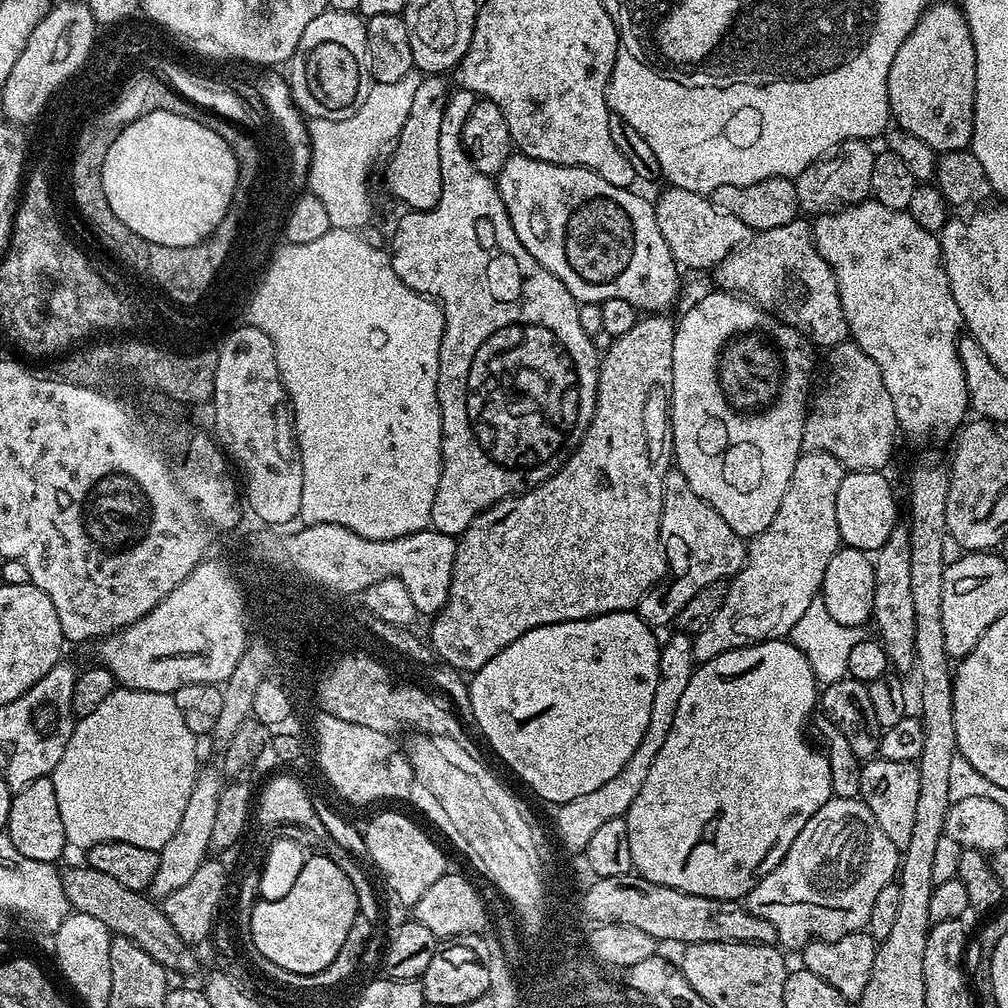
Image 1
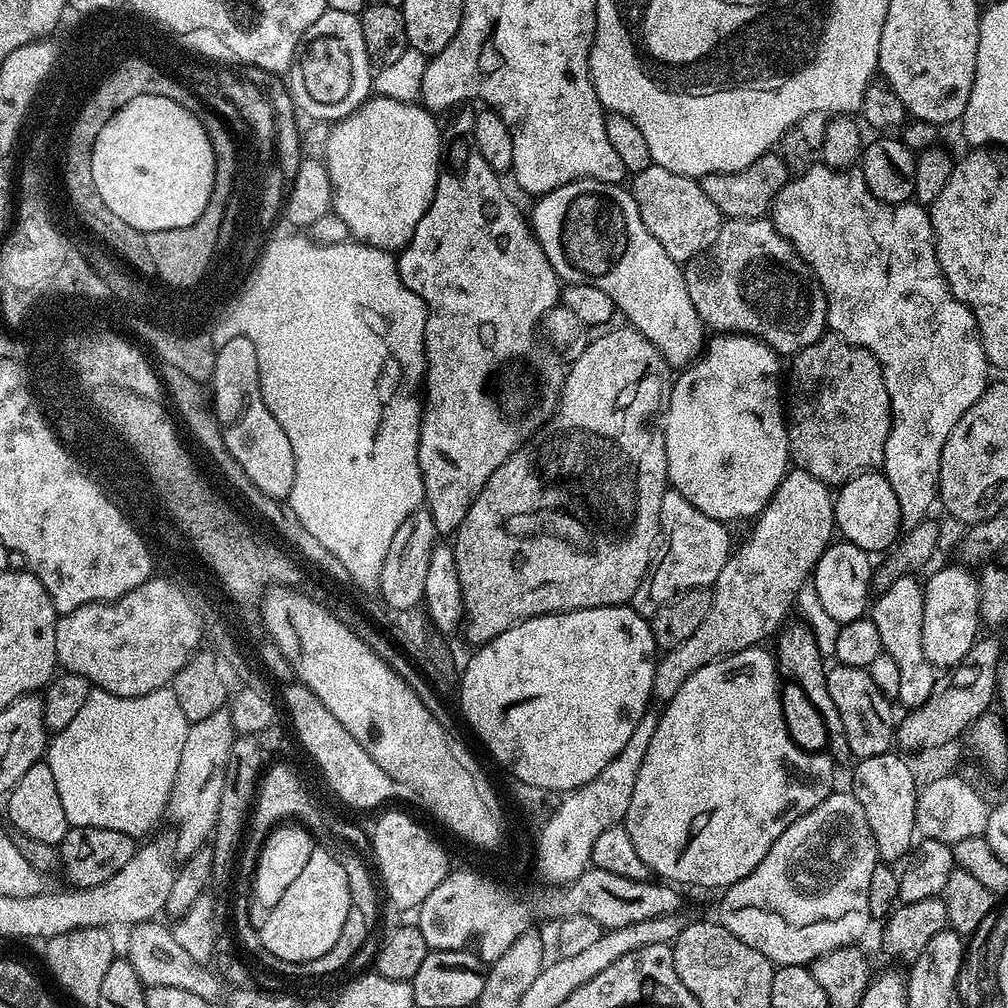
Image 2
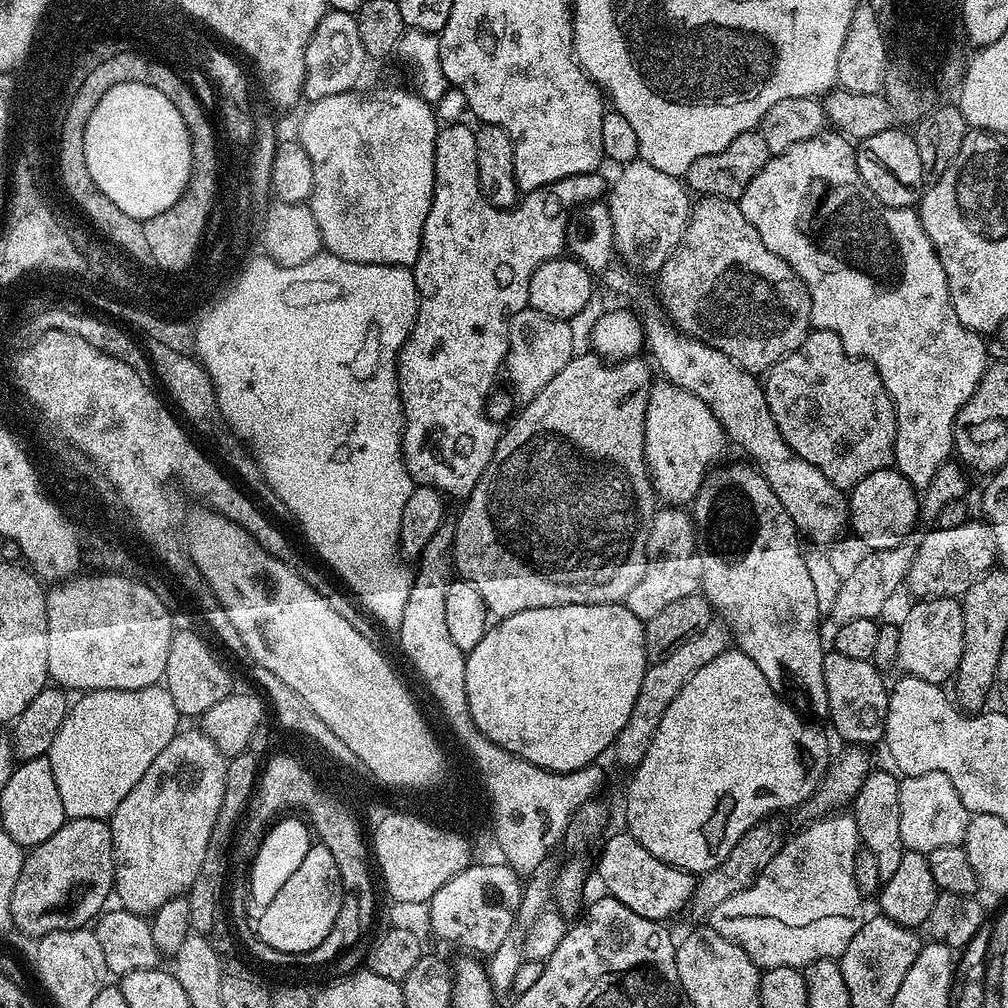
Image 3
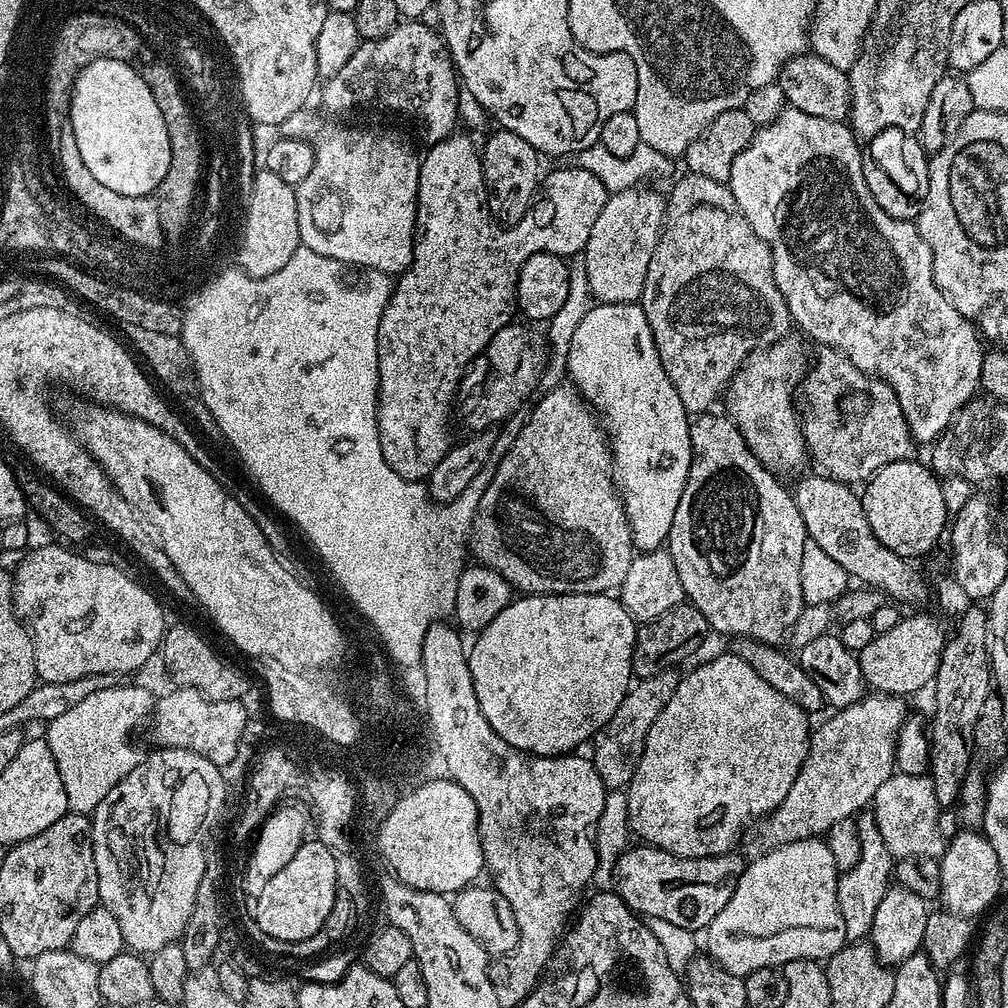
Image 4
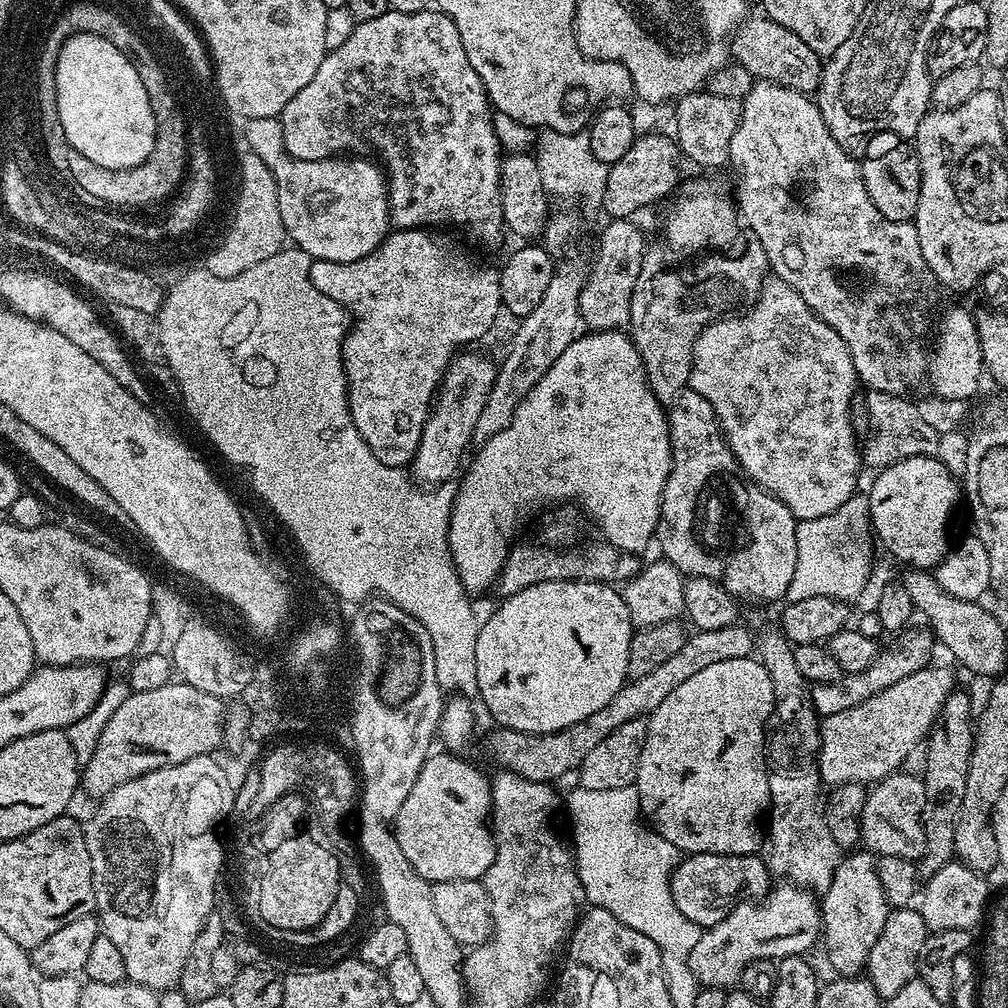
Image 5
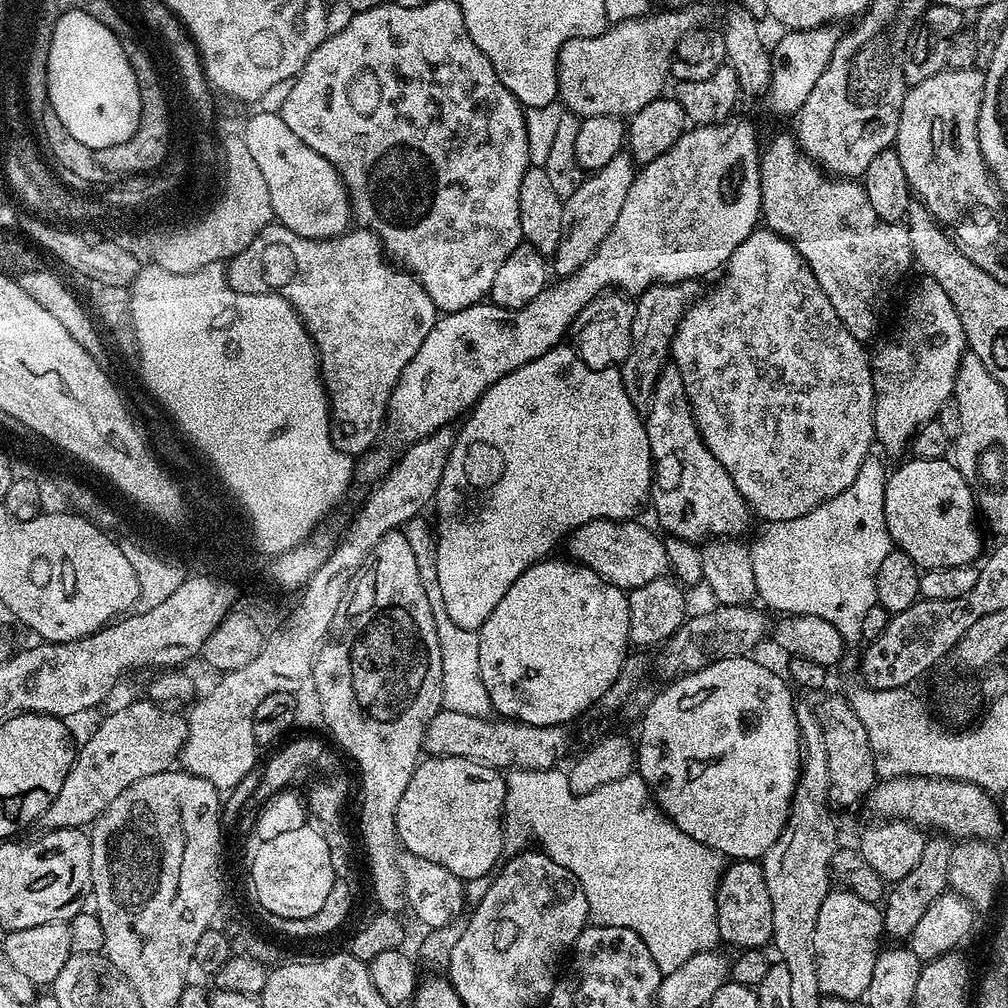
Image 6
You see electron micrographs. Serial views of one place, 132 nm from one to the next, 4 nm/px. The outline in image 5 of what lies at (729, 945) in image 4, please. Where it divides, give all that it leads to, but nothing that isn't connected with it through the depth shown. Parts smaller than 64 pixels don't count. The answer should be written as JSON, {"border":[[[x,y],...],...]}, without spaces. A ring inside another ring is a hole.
{"border":[[[780,882],[771,889],[768,895],[759,902],[741,902],[736,909],[722,922],[712,928],[703,929],[694,946],[690,950],[690,970],[694,970],[694,978],[706,988],[731,989],[739,981],[742,970],[750,966],[755,960],[775,960],[777,962],[785,956],[804,956],[812,943],[819,941],[822,936],[822,921],[817,897],[811,891],[805,890],[791,882]]]}

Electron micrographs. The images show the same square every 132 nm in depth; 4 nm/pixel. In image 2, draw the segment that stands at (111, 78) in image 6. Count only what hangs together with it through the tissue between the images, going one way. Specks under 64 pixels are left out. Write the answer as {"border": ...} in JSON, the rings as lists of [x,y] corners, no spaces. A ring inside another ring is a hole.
{"border":[[[139,96],[130,101],[126,114],[122,114],[118,122],[110,125],[110,130],[105,133],[105,137],[102,140],[102,146],[96,147],[96,158],[97,185],[104,192],[104,200],[111,204],[110,211],[118,214],[118,218],[122,218],[122,222],[126,222],[126,226],[134,226],[145,234],[157,232],[158,230],[170,230],[172,227],[181,228],[182,226],[188,226],[190,222],[203,215],[203,212],[206,210],[206,200],[208,200],[215,187],[216,155],[210,146],[210,138],[202,126],[200,117],[190,114],[190,110],[186,110],[181,104],[174,102],[170,98]]]}

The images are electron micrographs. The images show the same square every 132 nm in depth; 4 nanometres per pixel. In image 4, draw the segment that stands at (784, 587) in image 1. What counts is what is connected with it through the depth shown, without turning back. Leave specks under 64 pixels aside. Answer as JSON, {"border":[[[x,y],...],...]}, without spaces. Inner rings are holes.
{"border":[[[667,668],[664,672],[637,679],[622,698],[622,706],[614,710],[614,718],[610,718],[610,722],[606,722],[606,726],[596,733],[590,759],[605,789],[627,789],[628,783],[634,778],[634,770],[646,746],[646,734],[650,734],[650,726],[654,726],[658,714],[662,714],[666,702],[670,702],[674,690],[680,685],[682,676],[678,673],[676,668]]]}

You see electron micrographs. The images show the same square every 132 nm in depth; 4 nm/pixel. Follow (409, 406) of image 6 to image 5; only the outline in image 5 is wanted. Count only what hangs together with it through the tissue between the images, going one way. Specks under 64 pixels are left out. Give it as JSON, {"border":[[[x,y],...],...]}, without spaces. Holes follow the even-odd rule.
{"border":[[[700,176],[697,180],[685,179],[679,185],[678,191],[671,197],[672,205],[668,208],[668,244],[672,248],[681,248],[684,252],[700,254],[705,250],[724,250],[728,243],[736,236],[738,225],[738,208],[733,197],[716,180],[707,180]]]}

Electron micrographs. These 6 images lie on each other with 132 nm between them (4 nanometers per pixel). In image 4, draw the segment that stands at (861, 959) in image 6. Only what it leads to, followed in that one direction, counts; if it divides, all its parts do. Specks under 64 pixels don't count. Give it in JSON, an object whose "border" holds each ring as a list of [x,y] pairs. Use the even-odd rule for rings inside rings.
{"border":[[[871,810],[859,813],[855,817],[855,822],[862,838],[862,858],[858,858],[854,870],[839,873],[836,893],[846,922],[848,940],[860,942],[871,933],[878,902],[882,902],[882,894],[886,894],[890,887],[890,881],[894,876],[894,857],[890,850],[886,850],[886,842],[882,842],[882,833],[878,831],[876,816]]]}

